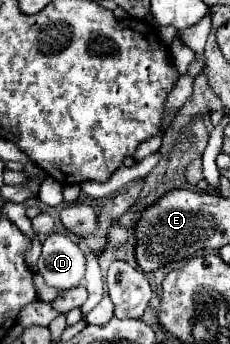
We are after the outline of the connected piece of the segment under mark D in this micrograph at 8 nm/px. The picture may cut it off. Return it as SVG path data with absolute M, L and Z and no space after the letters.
M50 234L42 244L38 272L44 276L46 284L58 290L76 288L82 284L86 272L84 252L68 236Z

